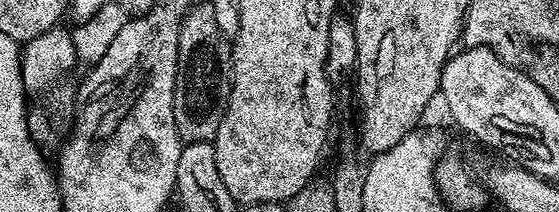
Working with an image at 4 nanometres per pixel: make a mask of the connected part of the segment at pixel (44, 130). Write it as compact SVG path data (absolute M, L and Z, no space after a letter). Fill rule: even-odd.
M55 26L31 40L25 41L22 53L22 81L26 87L26 94L29 100L28 123L30 135L34 143L45 146L47 149L57 149L67 139L68 129L74 123L74 105L76 103L76 88L70 85L70 71L74 64L79 63L78 51L74 48L74 37L69 31L65 32L62 26Z

